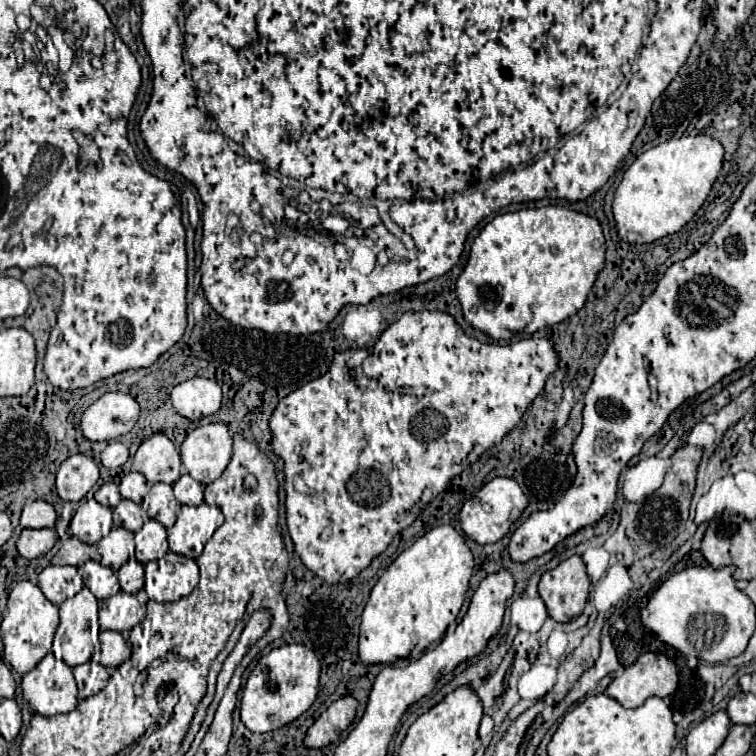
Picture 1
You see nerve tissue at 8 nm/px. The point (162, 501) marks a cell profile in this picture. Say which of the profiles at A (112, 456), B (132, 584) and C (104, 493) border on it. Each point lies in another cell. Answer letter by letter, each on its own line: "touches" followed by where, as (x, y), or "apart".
A: apart
B: apart
C: apart

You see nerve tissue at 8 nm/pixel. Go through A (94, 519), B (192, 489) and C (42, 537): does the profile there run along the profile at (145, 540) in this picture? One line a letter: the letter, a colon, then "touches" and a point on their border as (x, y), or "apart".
A: apart
B: apart
C: apart

